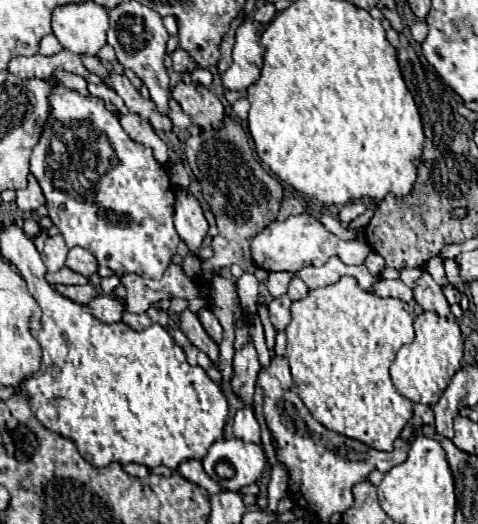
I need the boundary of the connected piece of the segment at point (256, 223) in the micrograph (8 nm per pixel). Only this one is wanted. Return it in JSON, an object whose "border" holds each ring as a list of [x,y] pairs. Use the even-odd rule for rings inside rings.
{"border":[[[225,118],[223,128],[219,130],[203,130],[197,138],[191,136],[185,142],[185,156],[219,228],[219,234],[211,242],[213,258],[203,262],[203,272],[217,274],[231,264],[239,264],[245,272],[255,272],[257,266],[251,258],[249,244],[253,236],[277,218],[283,200],[283,186],[253,158],[243,128],[231,118]],[[235,244],[243,248],[245,258],[235,258]]]}

